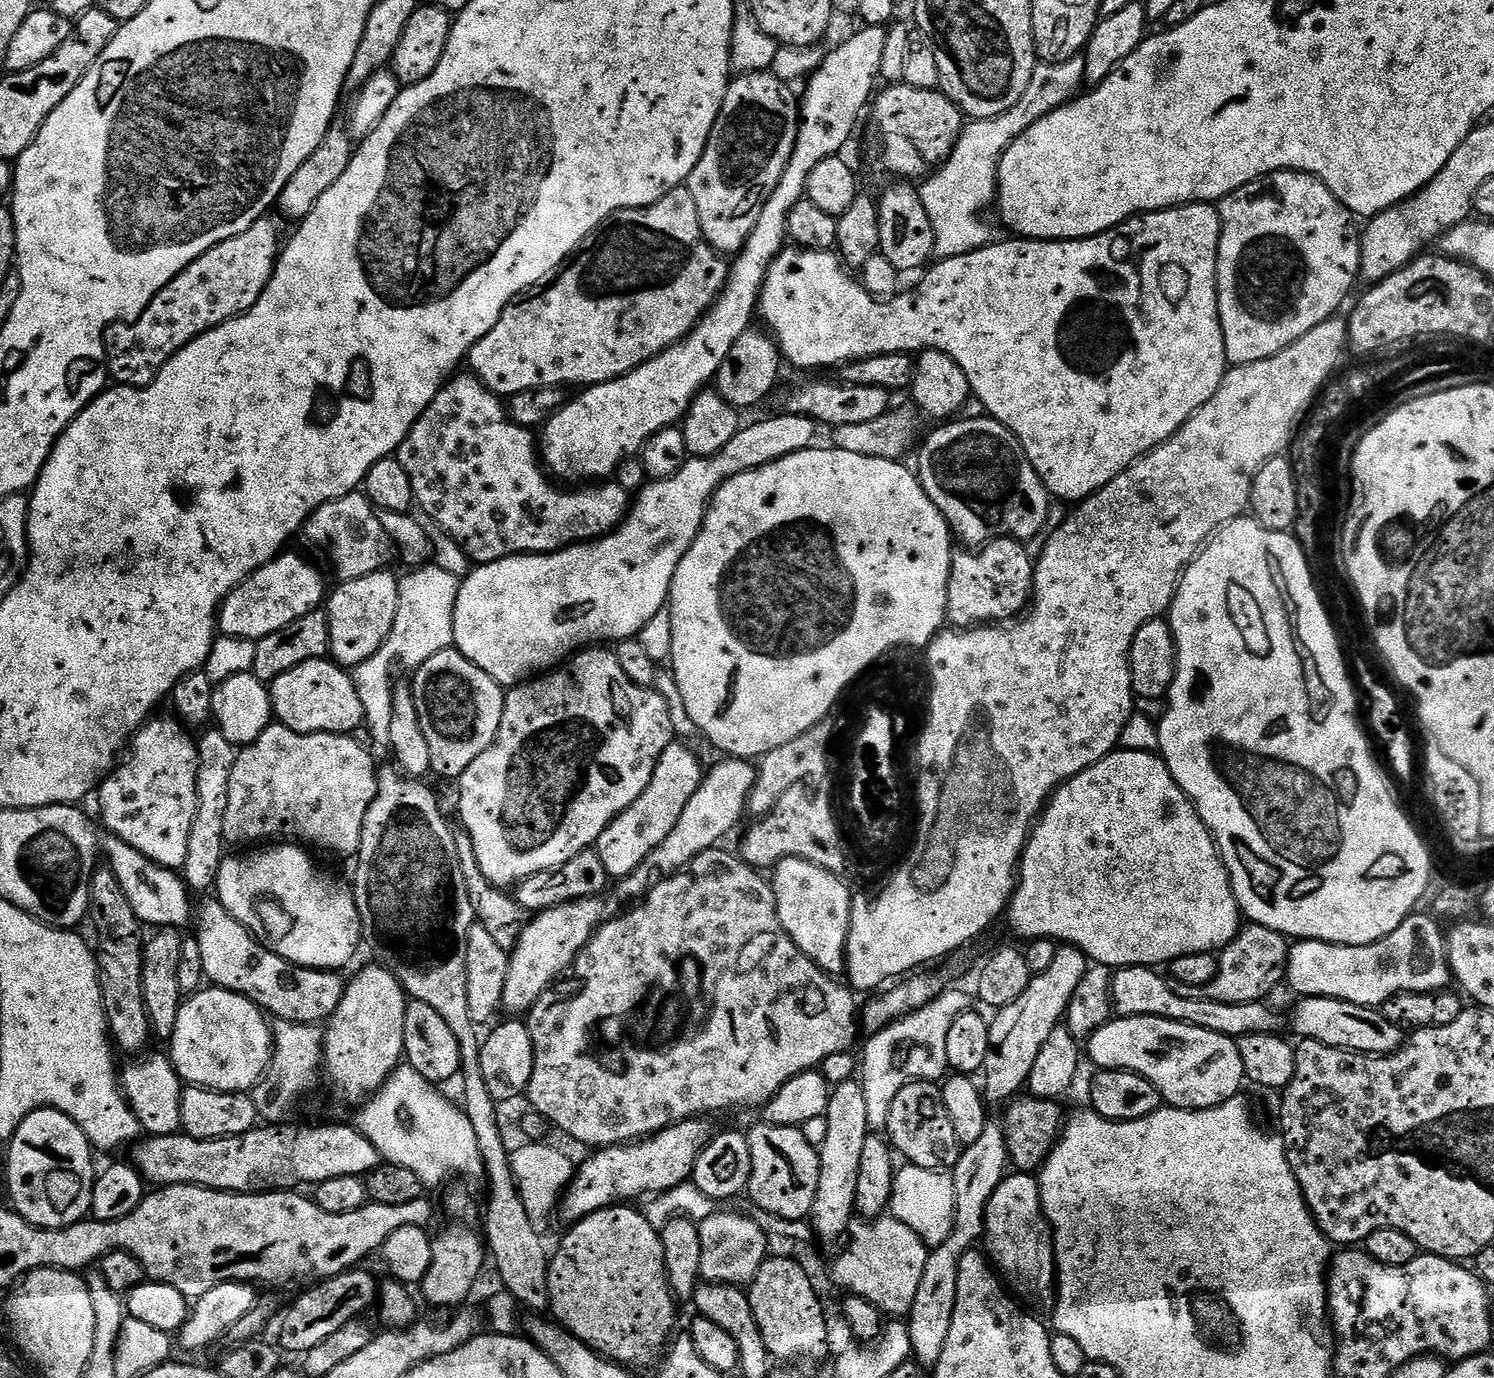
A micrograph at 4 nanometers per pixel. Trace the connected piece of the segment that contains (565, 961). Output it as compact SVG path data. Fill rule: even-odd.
M603 895L589 900L575 900L537 912L520 931L520 941L511 949L508 961L506 990L502 990L502 1005L512 1014L527 1014L538 1002L543 992L553 987L571 969L576 956L590 942L597 928L621 911L622 904L616 900L604 900Z

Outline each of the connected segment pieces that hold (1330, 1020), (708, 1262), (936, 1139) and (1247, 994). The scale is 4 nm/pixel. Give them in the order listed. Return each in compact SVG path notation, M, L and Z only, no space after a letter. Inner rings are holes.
M1309 996L1307 998L1301 999L1299 1003L1300 1005L1298 1005L1297 1008L1292 1012L1292 1028L1297 1032L1297 1037L1307 1038L1309 1040L1317 1040L1318 1042L1322 1042L1331 1048L1344 1048L1347 1052L1366 1052L1373 1056L1386 1056L1390 1052L1395 1052L1396 1049L1399 1048L1406 1039L1405 1033L1398 1026L1394 1026L1394 1022L1386 1022L1383 1011L1377 1010L1375 1008L1358 1006L1357 1004L1346 1002L1345 1000L1331 1000L1329 996Z
M717 1210L710 1218L699 1221L698 1225L702 1248L700 1276L713 1284L751 1285L770 1252L770 1240L764 1231L736 1210Z
M914 1080L898 1090L898 1098L890 1106L886 1136L891 1147L899 1155L901 1152L909 1165L951 1170L960 1160L962 1145L954 1134L950 1114L946 1114L944 1093L939 1083L930 1080Z
M1249 923L1247 926L1241 927L1240 933L1222 950L1222 967L1209 984L1201 988L1176 984L1176 993L1182 998L1206 998L1210 1002L1230 1002L1231 1004L1249 1004L1255 1000L1263 1001L1268 998L1264 996L1270 995L1279 984L1283 985L1285 983L1288 974L1289 951L1289 937L1284 936L1281 932L1270 930L1261 924Z

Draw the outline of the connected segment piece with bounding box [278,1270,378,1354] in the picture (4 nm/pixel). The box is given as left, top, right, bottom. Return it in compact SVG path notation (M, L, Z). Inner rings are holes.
M349 1270L339 1272L311 1285L309 1292L304 1292L288 1308L284 1321L280 1324L278 1344L285 1353L300 1352L307 1354L311 1348L318 1346L329 1334L335 1334L346 1322L365 1315L368 1307L378 1300L378 1283L368 1272ZM288 1351L288 1352L287 1352Z

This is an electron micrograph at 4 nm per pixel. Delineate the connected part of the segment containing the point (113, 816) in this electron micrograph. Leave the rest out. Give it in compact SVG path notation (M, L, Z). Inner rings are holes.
M175 715L160 716L149 719L148 723L132 737L130 741L130 751L127 753L128 760L121 759L118 767L111 774L104 777L102 783L98 788L98 797L100 796L100 812L104 815L103 827L109 828L112 831L111 835L120 839L130 846L134 846L136 850L141 852L148 860L153 860L156 864L160 864L164 868L170 868L173 870L183 869L186 862L186 854L190 850L190 832L194 826L194 818L196 817L196 811L198 810L198 750L196 749L197 741L192 740L192 736L187 727Z

